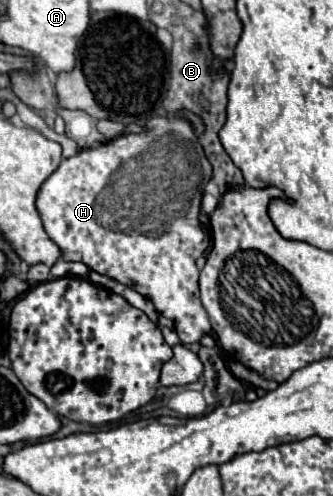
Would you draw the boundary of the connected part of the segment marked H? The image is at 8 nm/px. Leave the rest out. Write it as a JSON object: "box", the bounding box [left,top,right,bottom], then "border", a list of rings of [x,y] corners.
{"box":[37,113,211,343],"border":[[[173,113],[167,117],[155,117],[147,123],[147,129],[149,129],[149,133],[145,133],[145,135],[119,135],[119,137],[103,143],[97,149],[81,149],[77,155],[63,159],[59,169],[41,185],[41,191],[37,195],[37,209],[39,209],[39,215],[43,219],[43,227],[45,227],[47,235],[61,247],[63,257],[67,261],[83,261],[93,271],[97,271],[105,277],[111,277],[111,279],[135,289],[143,297],[151,299],[155,309],[163,317],[173,319],[175,331],[183,343],[197,343],[201,339],[201,335],[211,331],[207,311],[203,309],[203,305],[199,301],[199,269],[195,267],[195,259],[199,259],[205,253],[205,249],[209,247],[209,231],[203,225],[199,225],[197,217],[199,217],[199,203],[201,203],[203,187],[211,179],[211,165],[209,165],[209,161],[207,161],[207,157],[205,157],[205,153],[197,141],[197,135],[193,133],[191,125],[185,119],[175,117]]]}

